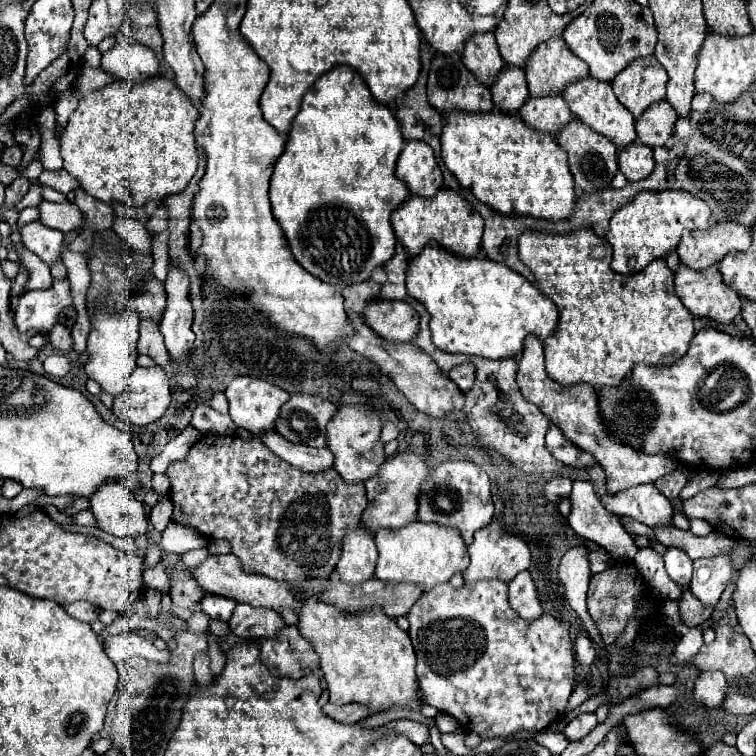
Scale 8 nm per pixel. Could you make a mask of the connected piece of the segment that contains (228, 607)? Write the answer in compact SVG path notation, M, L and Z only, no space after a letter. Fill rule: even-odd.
M204 595L204 599L200 601L202 605L202 611L206 615L210 615L212 619L218 619L218 621L228 621L232 617L232 611L236 607L236 601L234 599L228 599L228 597L222 597L222 595Z

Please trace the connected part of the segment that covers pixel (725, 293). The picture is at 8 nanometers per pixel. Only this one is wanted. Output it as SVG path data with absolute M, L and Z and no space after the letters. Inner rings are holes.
M680 263L678 269L674 271L674 291L680 297L680 301L684 303L684 307L694 317L710 317L718 323L732 323L742 307L740 295L736 291L732 291L732 287L724 285L722 275L720 275L716 265L706 267L702 271L696 271L696 269L690 269L690 267Z

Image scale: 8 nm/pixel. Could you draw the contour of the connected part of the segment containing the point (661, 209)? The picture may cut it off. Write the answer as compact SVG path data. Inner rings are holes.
M684 189L640 191L628 205L620 207L610 219L610 229L606 233L606 239L614 249L612 271L616 273L642 271L652 259L666 257L668 251L676 249L680 235L684 231L708 229L708 227L710 227L710 207L700 197L690 195ZM632 259L634 265L630 265Z

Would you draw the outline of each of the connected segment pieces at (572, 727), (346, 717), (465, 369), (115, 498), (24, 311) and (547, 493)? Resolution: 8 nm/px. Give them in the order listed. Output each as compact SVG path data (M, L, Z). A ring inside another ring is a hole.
M580 713L576 719L572 719L566 725L564 733L566 733L566 737L570 741L578 741L578 739L586 737L596 725L598 725L598 721L596 721L596 715L594 713Z
M326 703L322 711L340 723L356 723L356 721L362 721L372 715L372 711L360 703L344 703L344 705Z
M464 363L464 365L456 365L452 371L450 371L450 379L456 381L456 385L460 389L470 389L476 381L476 367L472 363Z
M102 483L90 497L96 527L118 537L136 537L148 531L144 505L120 483Z
M54 279L50 289L26 291L20 297L18 309L14 313L14 325L18 333L26 333L30 329L36 333L46 333L58 323L60 315L68 307L74 307L70 281Z
M554 477L544 485L544 497L552 503L558 503L562 497L568 497L572 489L572 481L566 477Z

